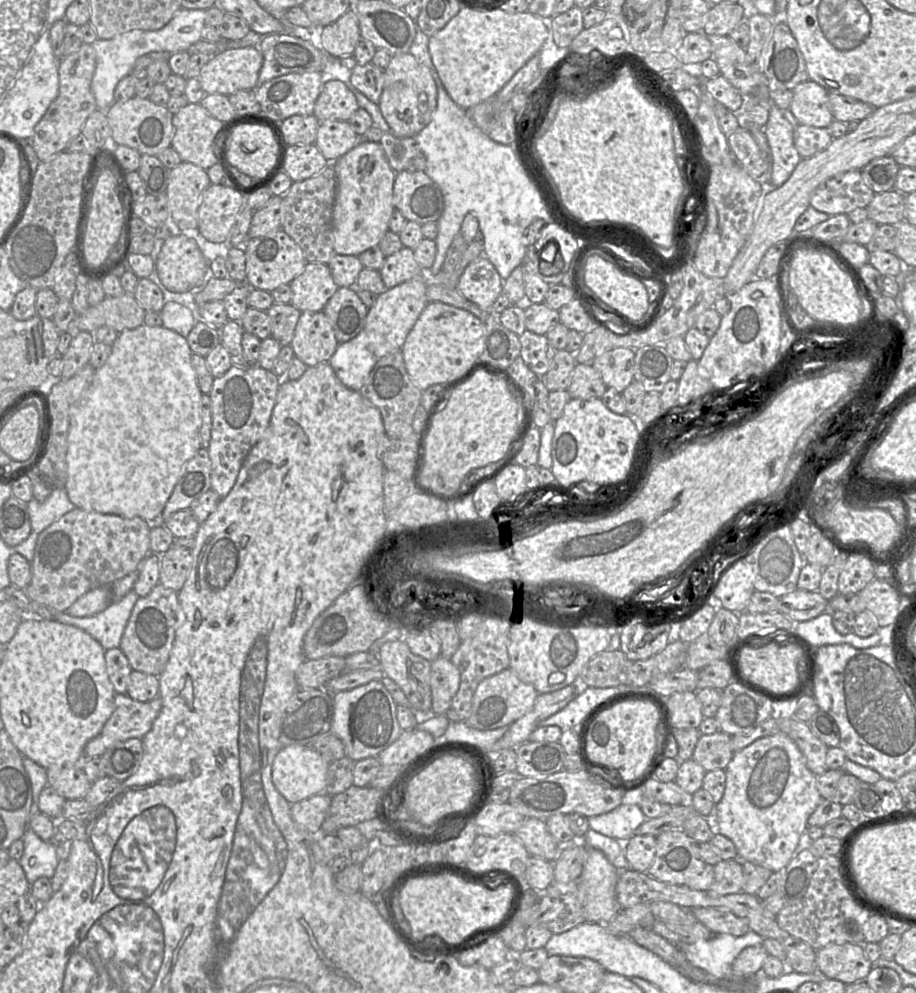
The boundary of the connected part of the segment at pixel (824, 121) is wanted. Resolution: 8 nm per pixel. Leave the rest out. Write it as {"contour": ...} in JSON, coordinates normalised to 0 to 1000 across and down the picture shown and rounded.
{"contour":[[[881,81],[865,90],[861,111],[872,125],[903,129],[910,121],[905,109],[905,95],[893,84]]]}

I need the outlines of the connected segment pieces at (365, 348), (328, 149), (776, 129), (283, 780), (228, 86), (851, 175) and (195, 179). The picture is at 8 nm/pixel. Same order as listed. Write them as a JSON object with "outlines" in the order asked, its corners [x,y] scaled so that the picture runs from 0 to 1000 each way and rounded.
{"outlines":[[[[396,330],[384,341],[369,346],[359,367],[378,390],[392,394],[412,363],[403,352],[401,336]]],[[[353,122],[348,124],[343,145],[354,159],[364,164],[392,142],[393,138],[380,122]]],[[[835,105],[840,110],[838,122],[833,130],[841,149],[841,188],[852,188],[876,159],[867,147],[866,126],[847,106]]],[[[340,751],[309,752],[297,770],[297,787],[317,809],[355,799],[359,768]]],[[[282,47],[243,48],[229,57],[216,77],[225,95],[251,97],[283,86],[287,55]]],[[[929,171],[894,187],[884,200],[884,206],[906,218],[926,216],[934,209],[945,209],[954,196],[940,172]]],[[[198,163],[184,172],[181,197],[186,219],[198,229],[216,228],[216,209],[223,191],[230,185],[226,171]]]]}

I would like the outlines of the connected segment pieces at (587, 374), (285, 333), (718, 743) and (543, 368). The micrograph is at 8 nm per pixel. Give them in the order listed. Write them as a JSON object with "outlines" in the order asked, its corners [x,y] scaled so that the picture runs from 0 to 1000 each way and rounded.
{"outlines":[[[[629,366],[618,393],[622,401],[648,402],[657,400],[662,388],[645,366]]],[[[299,304],[291,315],[296,320],[296,338],[307,348],[317,347],[329,313],[318,305]]],[[[783,736],[763,742],[755,764],[773,777],[791,775],[799,761],[798,742],[788,736]]],[[[573,332],[567,338],[568,360],[578,372],[592,381],[598,374],[607,352],[600,347],[596,337],[588,337]]]]}

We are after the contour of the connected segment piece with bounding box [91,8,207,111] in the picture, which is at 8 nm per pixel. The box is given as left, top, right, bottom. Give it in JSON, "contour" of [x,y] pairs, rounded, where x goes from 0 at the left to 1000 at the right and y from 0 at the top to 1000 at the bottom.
{"contour":[[[197,8],[188,19],[172,30],[144,30],[121,39],[106,38],[99,43],[105,53],[105,68],[99,82],[99,91],[106,109],[116,112],[124,104],[124,92],[129,83],[143,75],[148,60],[164,52],[182,52],[186,54],[204,51],[206,47],[219,40],[224,26],[225,11],[222,9]]]}

